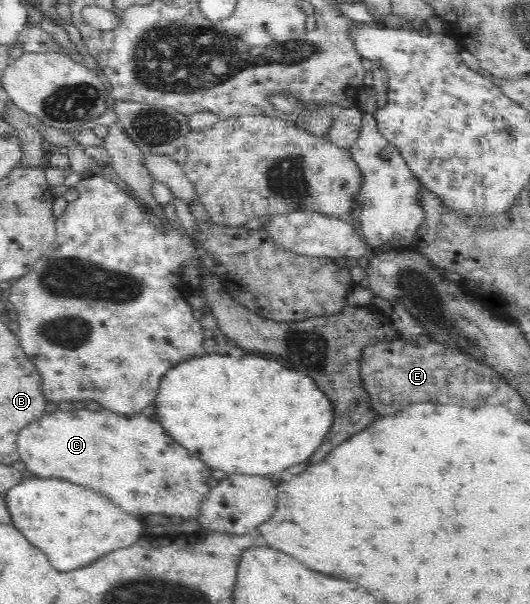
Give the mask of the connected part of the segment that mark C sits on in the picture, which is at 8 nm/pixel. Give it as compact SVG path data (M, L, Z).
M105 408L97 412L84 409L56 411L22 428L18 433L17 448L20 460L25 463L26 475L57 477L76 485L84 485L107 495L114 505L126 513L141 518L149 513L176 515L184 519L197 516L200 502L212 489L206 480L216 474L202 461L189 455L187 449L176 444L160 427L155 414L148 418L142 411L130 417Z

